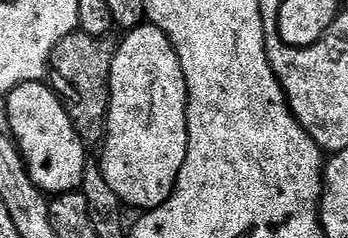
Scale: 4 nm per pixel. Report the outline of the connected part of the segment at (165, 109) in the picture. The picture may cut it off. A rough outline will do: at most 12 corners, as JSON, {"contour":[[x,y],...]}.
{"contour":[[157,26],[110,64],[98,161],[125,207],[166,204],[186,164],[188,85]]}

